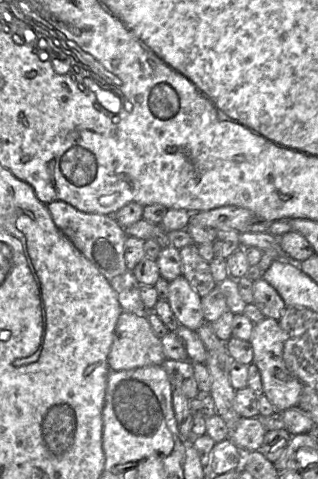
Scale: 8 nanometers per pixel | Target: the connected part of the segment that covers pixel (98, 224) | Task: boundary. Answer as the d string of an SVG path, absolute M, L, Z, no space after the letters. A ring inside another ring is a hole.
M64 201L49 203L47 208L58 229L107 280L128 270L124 258L124 245L128 235L113 215L82 212Z

